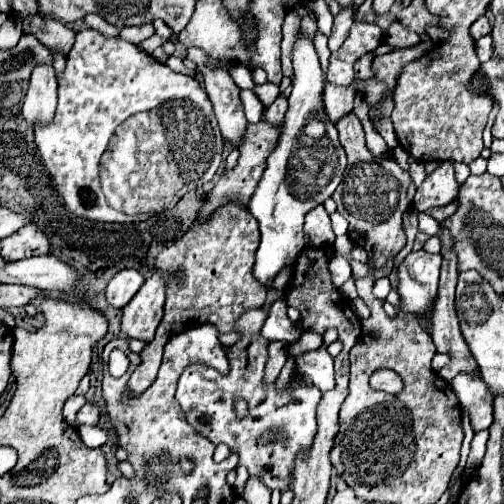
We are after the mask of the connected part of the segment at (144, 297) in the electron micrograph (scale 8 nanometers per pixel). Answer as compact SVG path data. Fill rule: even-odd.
M154 272L136 292L136 296L124 306L122 332L126 332L130 338L152 342L162 320L164 300L164 280L158 272Z

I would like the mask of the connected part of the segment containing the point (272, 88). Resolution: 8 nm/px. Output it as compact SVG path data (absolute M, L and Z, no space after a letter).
M271 82L255 86L254 91L265 107L270 106L280 94L278 85Z

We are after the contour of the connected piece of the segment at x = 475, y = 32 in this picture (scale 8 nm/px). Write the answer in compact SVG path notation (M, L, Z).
M482 16L482 18L478 18L474 24L472 24L472 38L474 40L478 40L478 38L482 38L482 36L486 36L486 34L490 34L490 20L488 20L488 16Z

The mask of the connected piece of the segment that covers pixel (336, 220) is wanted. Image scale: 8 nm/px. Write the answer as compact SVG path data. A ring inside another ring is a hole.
M334 212L334 214L330 214L330 220L332 220L332 230L334 230L336 236L342 236L342 234L348 232L348 222L346 222L344 216Z

